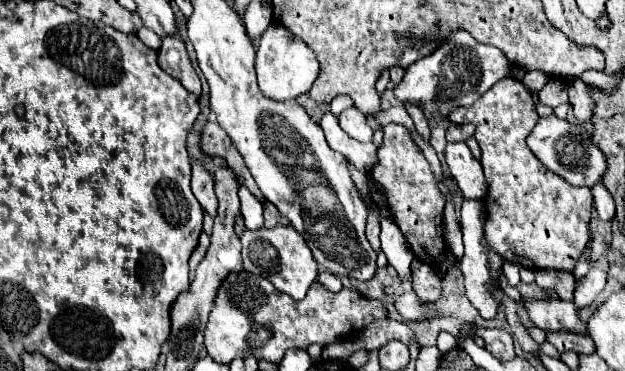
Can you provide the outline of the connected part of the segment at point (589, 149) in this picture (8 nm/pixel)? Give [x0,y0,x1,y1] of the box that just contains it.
[528,116,606,186]

